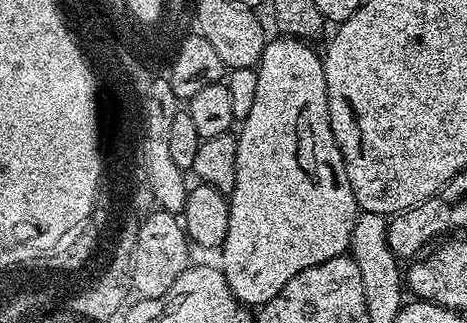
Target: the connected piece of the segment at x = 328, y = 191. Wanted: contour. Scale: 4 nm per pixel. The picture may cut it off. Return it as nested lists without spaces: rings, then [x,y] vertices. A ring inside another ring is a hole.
[[[287,35],[277,36],[277,41],[269,40],[264,46],[260,56],[260,64],[256,66],[256,78],[258,79],[258,91],[254,95],[254,103],[250,107],[250,115],[239,126],[236,139],[236,174],[234,175],[234,191],[227,198],[229,209],[229,225],[226,227],[224,242],[219,246],[219,268],[226,275],[226,283],[230,291],[236,296],[236,300],[242,305],[259,307],[266,304],[298,271],[306,271],[306,267],[314,267],[318,263],[326,263],[326,259],[343,257],[349,252],[351,232],[358,214],[358,206],[354,199],[354,191],[350,187],[350,179],[346,175],[344,160],[340,154],[338,143],[330,131],[330,119],[328,118],[328,96],[326,95],[326,75],[324,63],[319,52],[311,49],[307,40],[290,37]]]

